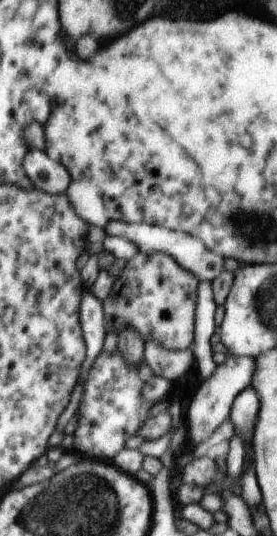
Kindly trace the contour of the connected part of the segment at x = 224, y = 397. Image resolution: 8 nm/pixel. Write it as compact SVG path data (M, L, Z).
M226 355L224 361L216 365L211 377L207 377L200 383L183 418L187 421L187 429L191 429L189 445L196 446L203 442L221 423L229 421L233 399L237 397L237 393L243 387L247 387L251 383L256 364L257 362L251 357Z

